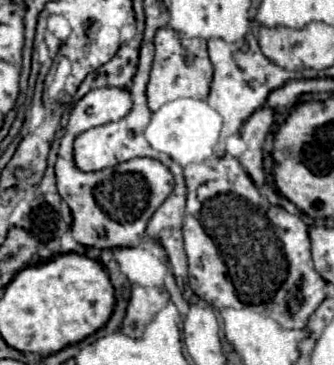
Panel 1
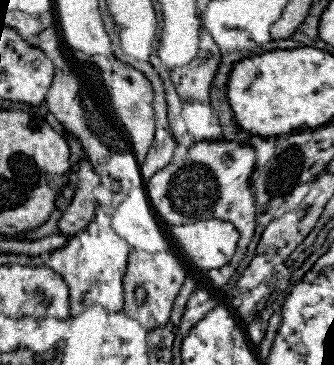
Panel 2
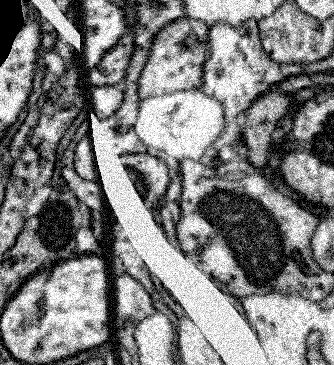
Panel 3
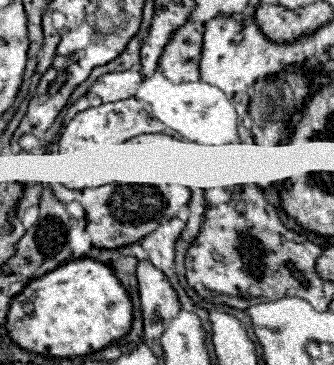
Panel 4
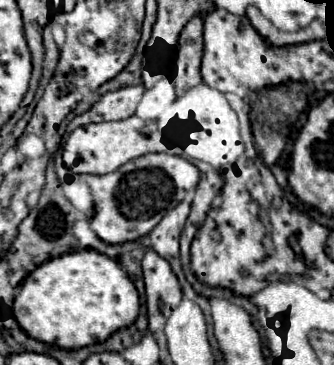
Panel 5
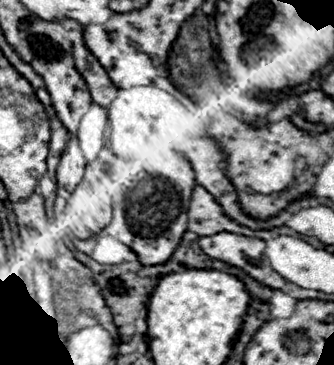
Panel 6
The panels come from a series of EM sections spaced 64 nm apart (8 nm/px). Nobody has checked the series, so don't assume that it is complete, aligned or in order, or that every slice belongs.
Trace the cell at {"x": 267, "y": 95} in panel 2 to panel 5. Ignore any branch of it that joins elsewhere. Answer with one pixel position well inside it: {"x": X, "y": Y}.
{"x": 79, "y": 300}

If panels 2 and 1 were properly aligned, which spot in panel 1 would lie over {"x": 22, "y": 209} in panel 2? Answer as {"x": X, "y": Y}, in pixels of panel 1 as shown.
{"x": 320, "y": 123}

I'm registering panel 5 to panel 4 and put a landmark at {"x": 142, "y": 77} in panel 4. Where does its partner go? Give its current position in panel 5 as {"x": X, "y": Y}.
{"x": 142, "y": 92}

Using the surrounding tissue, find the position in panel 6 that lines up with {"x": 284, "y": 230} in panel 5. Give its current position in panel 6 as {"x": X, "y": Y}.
{"x": 288, "y": 126}

